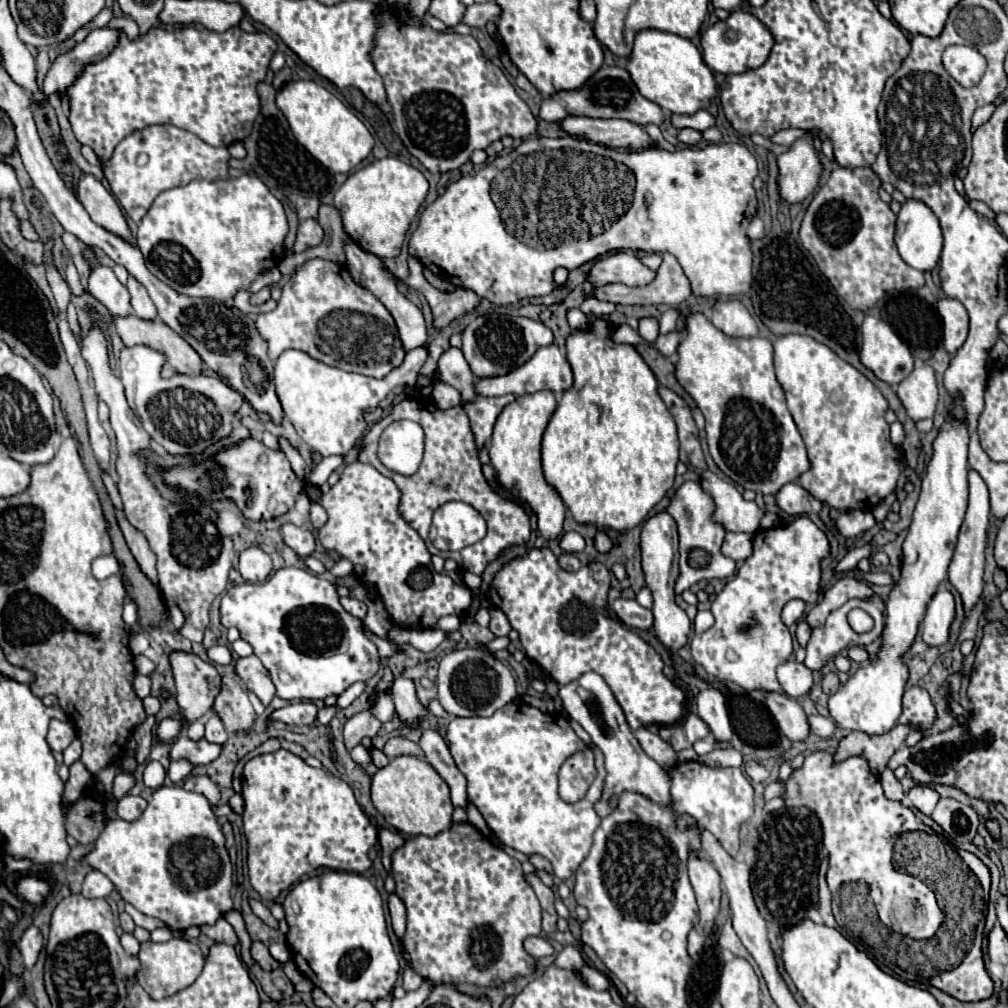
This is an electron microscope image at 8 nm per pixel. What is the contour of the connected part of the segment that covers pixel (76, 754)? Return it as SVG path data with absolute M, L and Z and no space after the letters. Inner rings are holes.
M75 739L75 741L63 751L63 757L65 757L65 765L71 767L71 765L81 757L81 741Z

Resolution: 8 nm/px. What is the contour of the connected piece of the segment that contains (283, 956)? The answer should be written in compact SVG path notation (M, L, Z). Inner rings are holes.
M275 943L275 945L271 945L271 947L269 947L269 951L271 951L271 955L273 955L277 961L281 961L281 963L285 963L287 959L291 959L289 947L287 947L287 945L283 945L283 943Z

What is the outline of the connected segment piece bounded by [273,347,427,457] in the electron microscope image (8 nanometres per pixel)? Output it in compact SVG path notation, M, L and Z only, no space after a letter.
M425 347L407 351L401 367L393 369L385 379L373 379L357 373L345 373L341 369L329 367L321 361L311 359L303 351L283 351L275 361L275 387L277 397L281 401L285 417L293 423L303 441L319 451L323 457L343 455L355 447L355 443L363 437L367 429L367 421L363 417L365 411L373 411L381 399L397 385L395 379L401 379L401 385L417 387L417 371L427 357Z

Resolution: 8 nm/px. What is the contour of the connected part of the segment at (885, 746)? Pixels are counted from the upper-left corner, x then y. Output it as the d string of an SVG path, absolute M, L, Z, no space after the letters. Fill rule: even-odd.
M901 723L883 735L867 735L861 731L849 731L839 743L835 761L843 761L851 755L861 755L869 761L871 771L879 775L887 767L887 761L893 755L893 751L905 741L909 731L911 727Z

